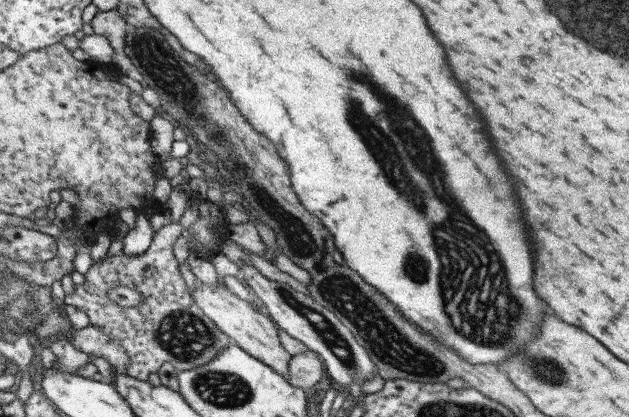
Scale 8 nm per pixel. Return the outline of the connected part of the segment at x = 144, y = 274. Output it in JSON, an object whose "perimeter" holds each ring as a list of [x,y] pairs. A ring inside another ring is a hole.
{"perimeter":[[[207,200],[201,201],[197,210],[185,210],[184,215],[181,217],[178,223],[168,221],[163,226],[159,227],[154,232],[150,246],[143,252],[139,253],[135,257],[131,255],[123,255],[120,252],[117,255],[105,255],[100,261],[91,264],[89,269],[84,275],[84,282],[79,285],[73,284],[73,293],[71,295],[65,295],[63,304],[72,308],[77,307],[85,313],[88,319],[89,325],[101,329],[103,335],[107,335],[107,339],[115,339],[117,343],[121,343],[121,347],[125,349],[127,353],[127,366],[125,366],[125,373],[133,379],[139,379],[139,381],[146,381],[147,375],[151,373],[157,373],[157,369],[163,365],[163,363],[170,363],[175,367],[177,372],[187,371],[187,369],[195,369],[199,365],[205,365],[207,361],[211,361],[217,353],[221,353],[227,345],[229,345],[229,338],[215,326],[215,324],[207,317],[203,315],[203,312],[197,307],[197,304],[193,302],[191,298],[191,292],[187,285],[183,282],[179,270],[177,269],[177,261],[172,254],[172,245],[176,237],[183,230],[187,230],[191,226],[191,222],[199,216],[219,216],[221,220],[227,222],[226,213],[222,207],[210,203]],[[118,285],[125,285],[131,289],[133,293],[140,293],[142,299],[137,301],[137,305],[121,306],[108,299],[106,291],[113,289]]]}

